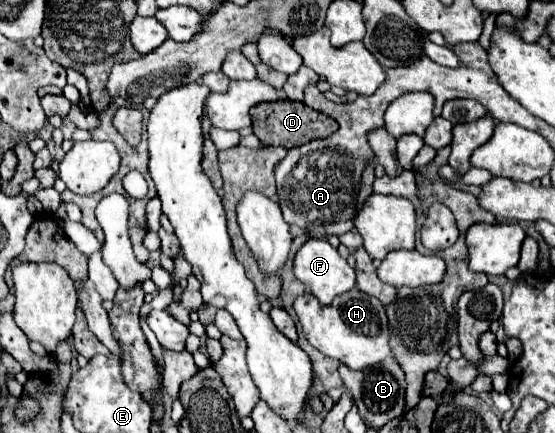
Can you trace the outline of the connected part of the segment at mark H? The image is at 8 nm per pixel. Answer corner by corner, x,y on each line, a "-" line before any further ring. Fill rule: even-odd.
352,288
336,296
330,306
322,306
320,302
316,302
316,298
310,298
312,294
298,296
294,300
294,310
298,314
302,334
324,356
336,358
352,370
364,370
392,356
392,350
388,346
386,310
374,296
368,296
358,288

